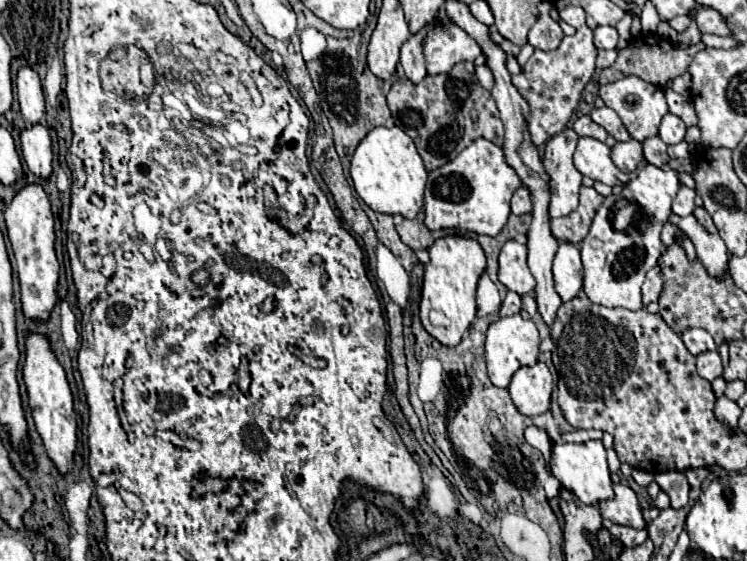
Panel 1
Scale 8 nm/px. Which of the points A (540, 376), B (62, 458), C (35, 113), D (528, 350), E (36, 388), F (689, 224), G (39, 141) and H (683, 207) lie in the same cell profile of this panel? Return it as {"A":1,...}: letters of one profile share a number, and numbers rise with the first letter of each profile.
{"A":1,"B":2,"C":3,"D":4,"E":2,"F":5,"G":6,"H":7}

